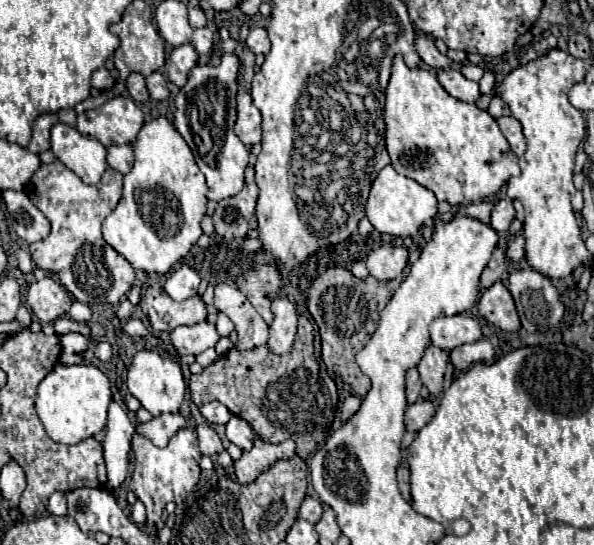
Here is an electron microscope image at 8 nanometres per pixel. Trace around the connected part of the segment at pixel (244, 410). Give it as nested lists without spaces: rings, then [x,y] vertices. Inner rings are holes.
[[[300,317],[292,353],[274,355],[266,345],[252,351],[230,349],[200,375],[190,377],[190,391],[192,401],[198,407],[214,399],[220,401],[230,409],[230,413],[248,421],[264,441],[282,443],[284,439],[292,439],[296,443],[296,453],[302,459],[324,443],[336,411],[336,407],[330,409],[326,405],[320,391],[318,361],[314,357],[314,329],[306,317]]]

